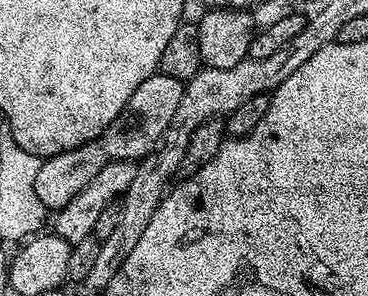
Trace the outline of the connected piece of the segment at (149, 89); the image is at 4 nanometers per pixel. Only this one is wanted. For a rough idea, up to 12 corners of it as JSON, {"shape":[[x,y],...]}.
{"shape":[[158,71],[102,136],[43,158],[34,191],[66,207],[106,163],[136,163],[185,82]]}

